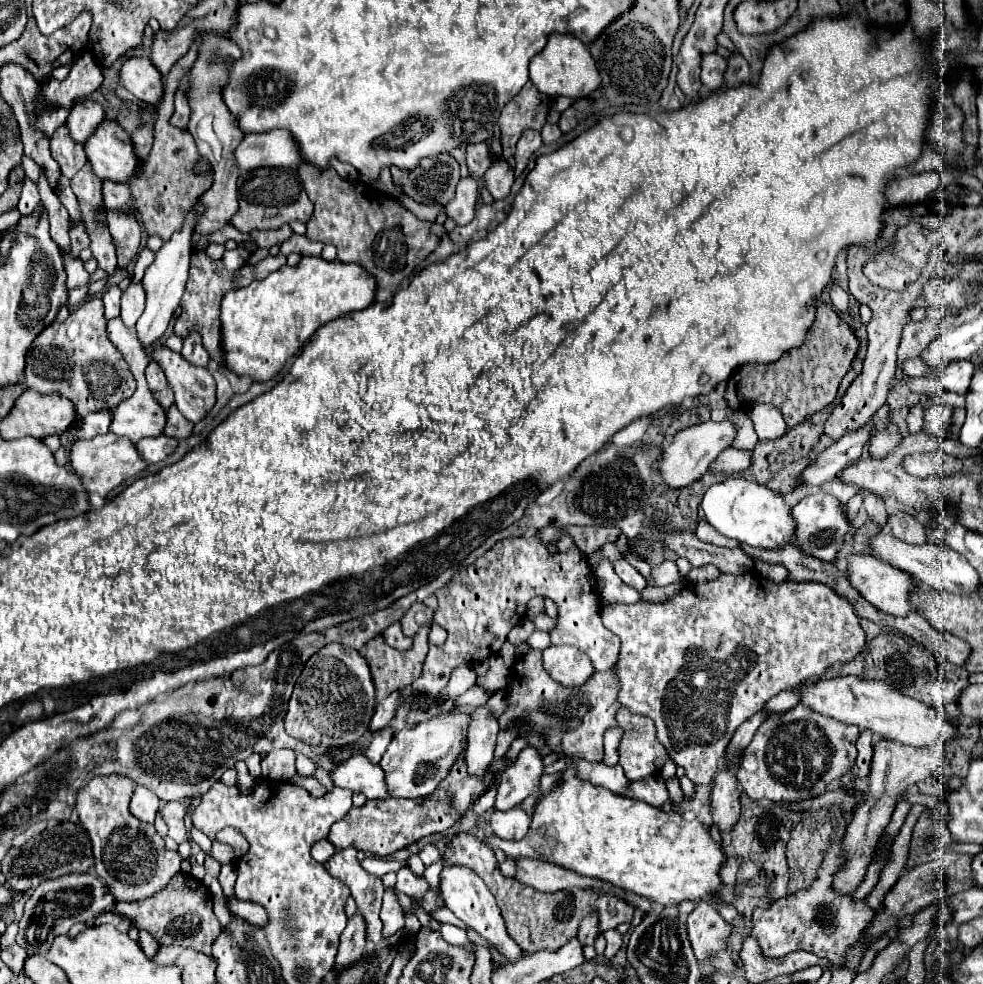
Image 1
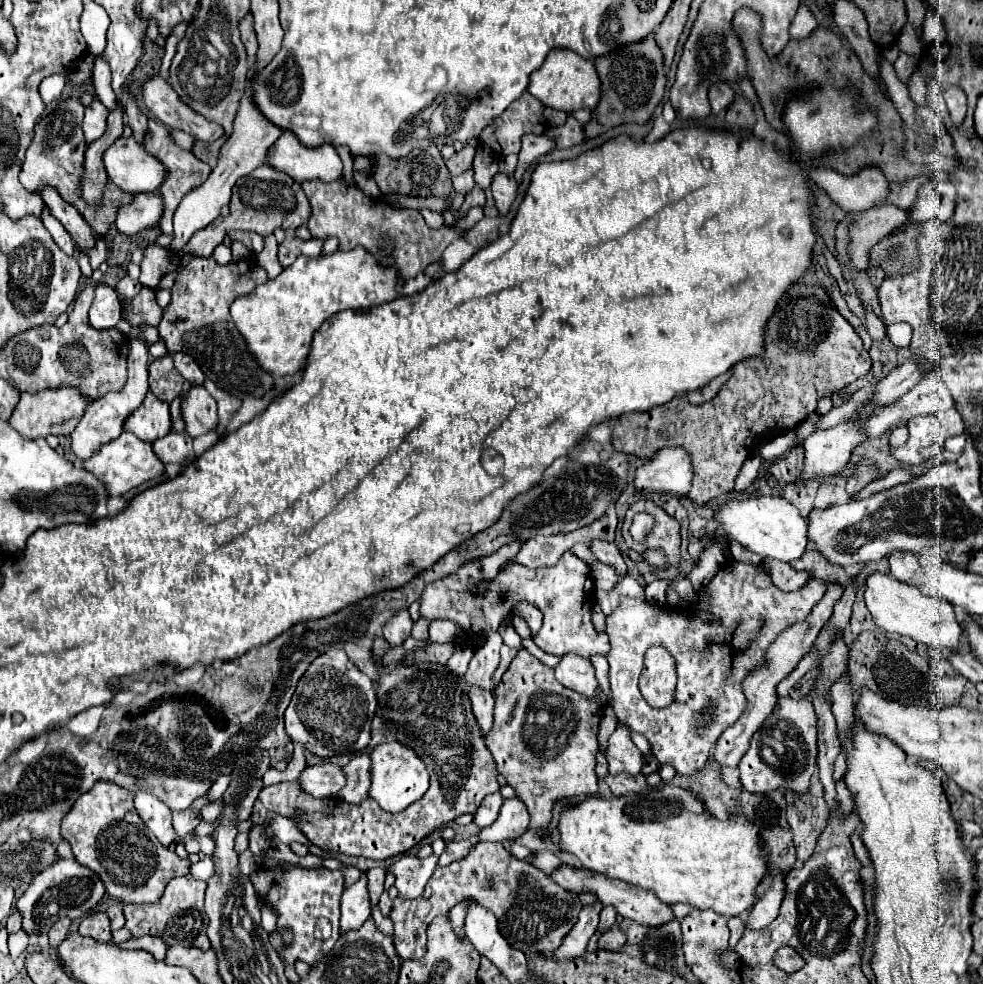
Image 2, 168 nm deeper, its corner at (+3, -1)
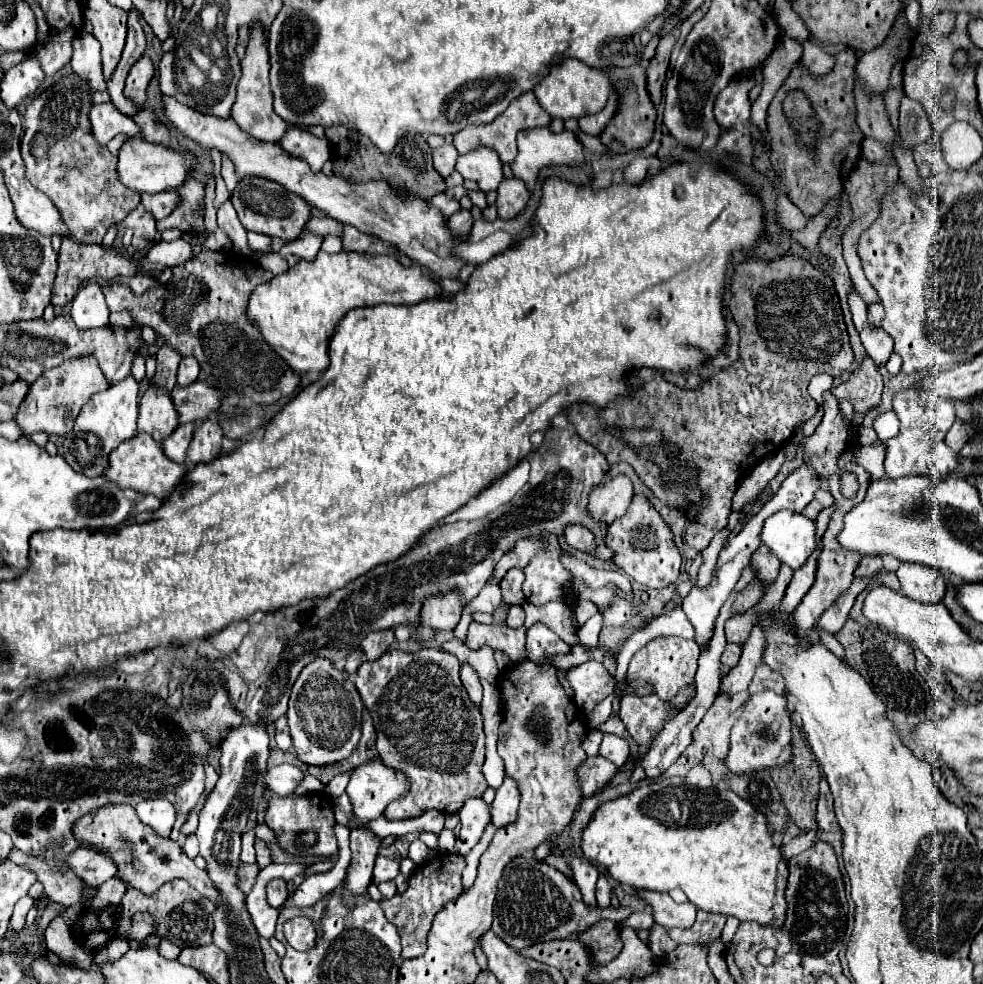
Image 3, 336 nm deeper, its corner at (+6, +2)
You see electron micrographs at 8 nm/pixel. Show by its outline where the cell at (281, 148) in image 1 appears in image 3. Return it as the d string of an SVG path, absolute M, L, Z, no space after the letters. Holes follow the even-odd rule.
M288 127L286 135L280 141L280 147L292 157L304 159L314 173L320 173L324 163L330 159L330 143L298 127Z

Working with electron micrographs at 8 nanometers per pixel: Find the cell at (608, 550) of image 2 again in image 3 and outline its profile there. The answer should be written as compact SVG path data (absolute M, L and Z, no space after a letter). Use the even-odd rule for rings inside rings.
M572 525L572 527L568 527L568 531L566 531L566 541L568 541L568 545L572 545L572 547L584 551L584 553L594 553L596 547L598 547L594 533L588 531L588 529L582 527L582 525Z

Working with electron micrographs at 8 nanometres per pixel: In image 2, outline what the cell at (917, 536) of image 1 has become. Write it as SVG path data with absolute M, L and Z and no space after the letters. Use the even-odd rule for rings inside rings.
M893 552L889 556L889 564L891 564L891 572L889 574L895 580L901 580L905 584L911 584L913 574L915 574L915 570L919 566L917 556L913 556L911 552Z

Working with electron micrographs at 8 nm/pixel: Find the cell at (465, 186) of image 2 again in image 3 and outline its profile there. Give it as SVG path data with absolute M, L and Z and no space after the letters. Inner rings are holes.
M476 149L458 157L456 171L468 181L476 181L478 187L488 193L494 191L502 179L502 161L498 163L498 153L492 149Z

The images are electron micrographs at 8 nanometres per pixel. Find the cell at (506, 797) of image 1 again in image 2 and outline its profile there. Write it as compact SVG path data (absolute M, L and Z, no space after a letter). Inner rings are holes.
M489 794L483 804L479 806L479 810L473 814L473 822L479 826L479 828L485 828L485 826L491 826L495 822L495 818L499 816L499 808L501 808L501 794Z

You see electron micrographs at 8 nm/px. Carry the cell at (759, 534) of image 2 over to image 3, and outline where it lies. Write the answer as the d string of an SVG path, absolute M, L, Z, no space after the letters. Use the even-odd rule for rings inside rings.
M782 509L770 515L760 531L760 541L770 549L772 555L792 569L804 565L808 555L814 551L814 523L802 513Z

